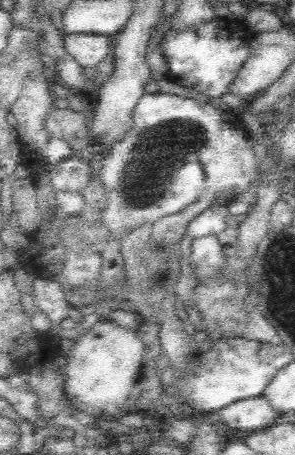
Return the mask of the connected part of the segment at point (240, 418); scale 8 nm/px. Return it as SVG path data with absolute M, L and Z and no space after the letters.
M258 396L252 400L238 400L234 404L228 404L226 408L218 410L214 418L238 430L262 430L272 424L276 414L278 412L272 410L268 400Z

